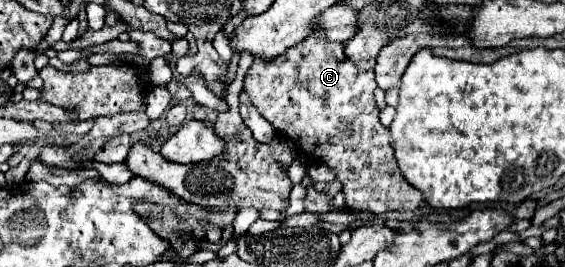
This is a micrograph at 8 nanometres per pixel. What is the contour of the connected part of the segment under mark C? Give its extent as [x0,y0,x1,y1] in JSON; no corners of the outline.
[244,29,422,215]

